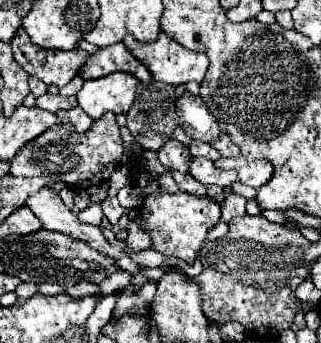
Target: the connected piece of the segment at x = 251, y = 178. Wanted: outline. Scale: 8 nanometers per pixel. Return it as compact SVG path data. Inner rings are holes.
M239 155L239 157L219 157L215 161L215 167L217 169L233 169L233 171L237 171L239 183L255 187L255 189L265 185L273 175L273 165L269 161L265 161L265 159L249 161L243 155Z

